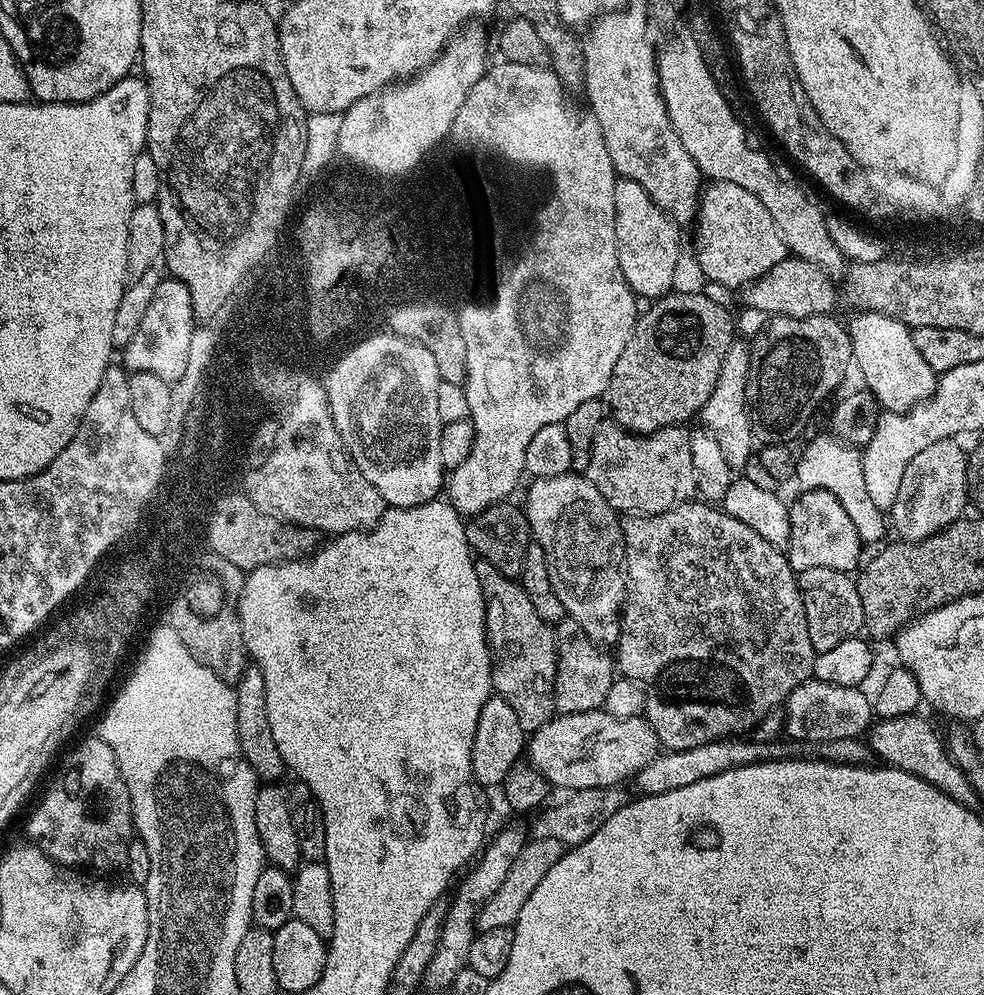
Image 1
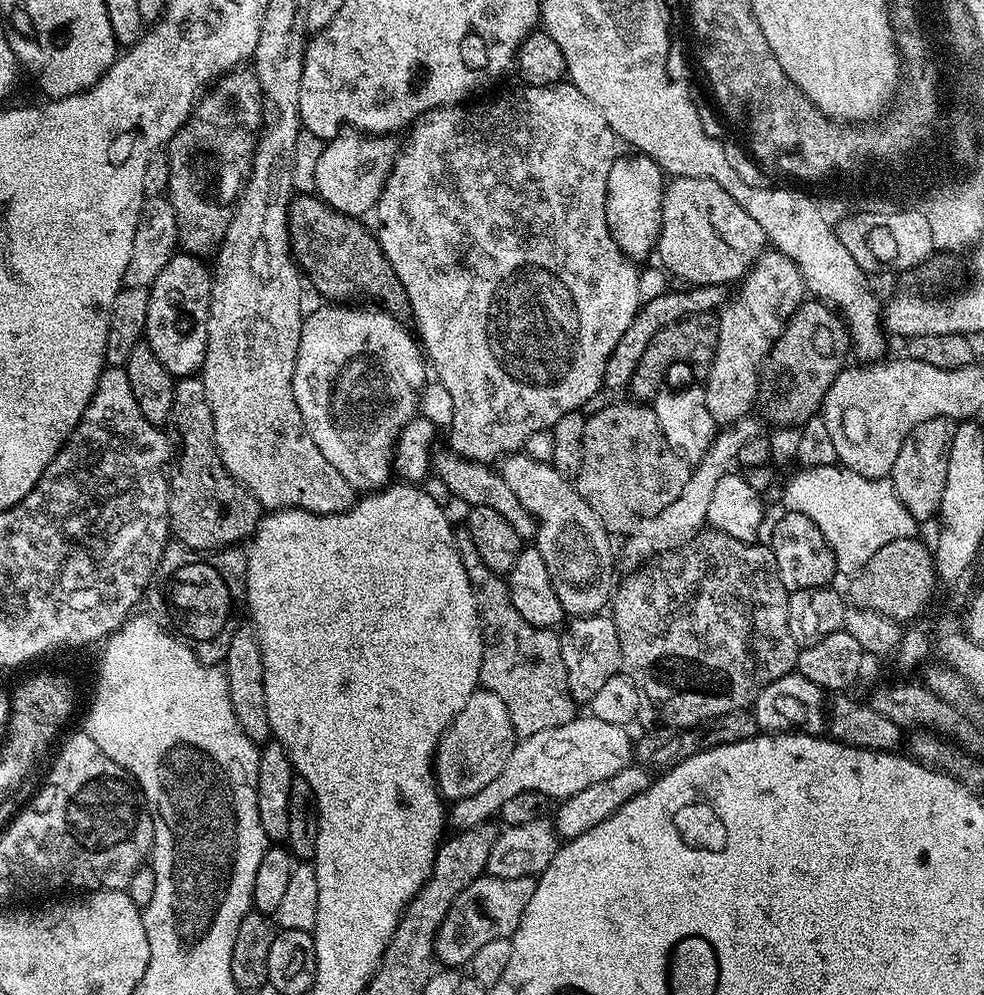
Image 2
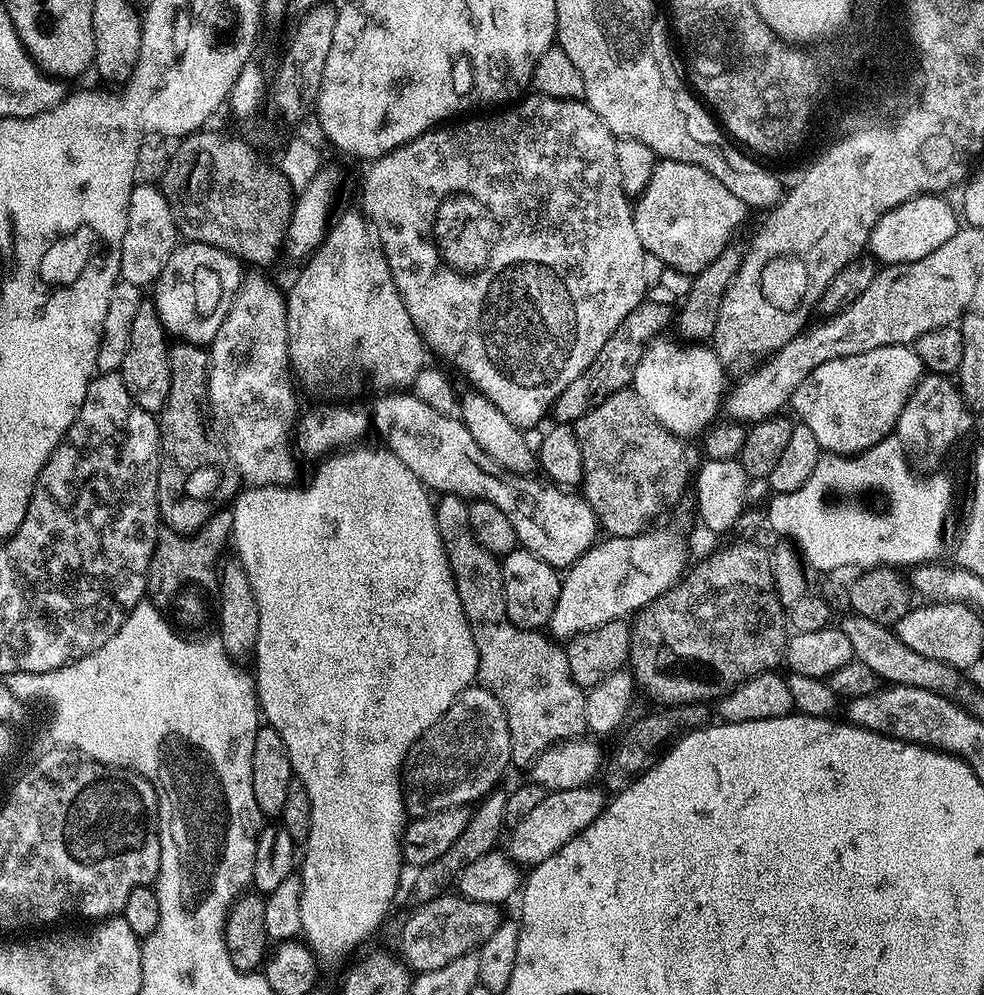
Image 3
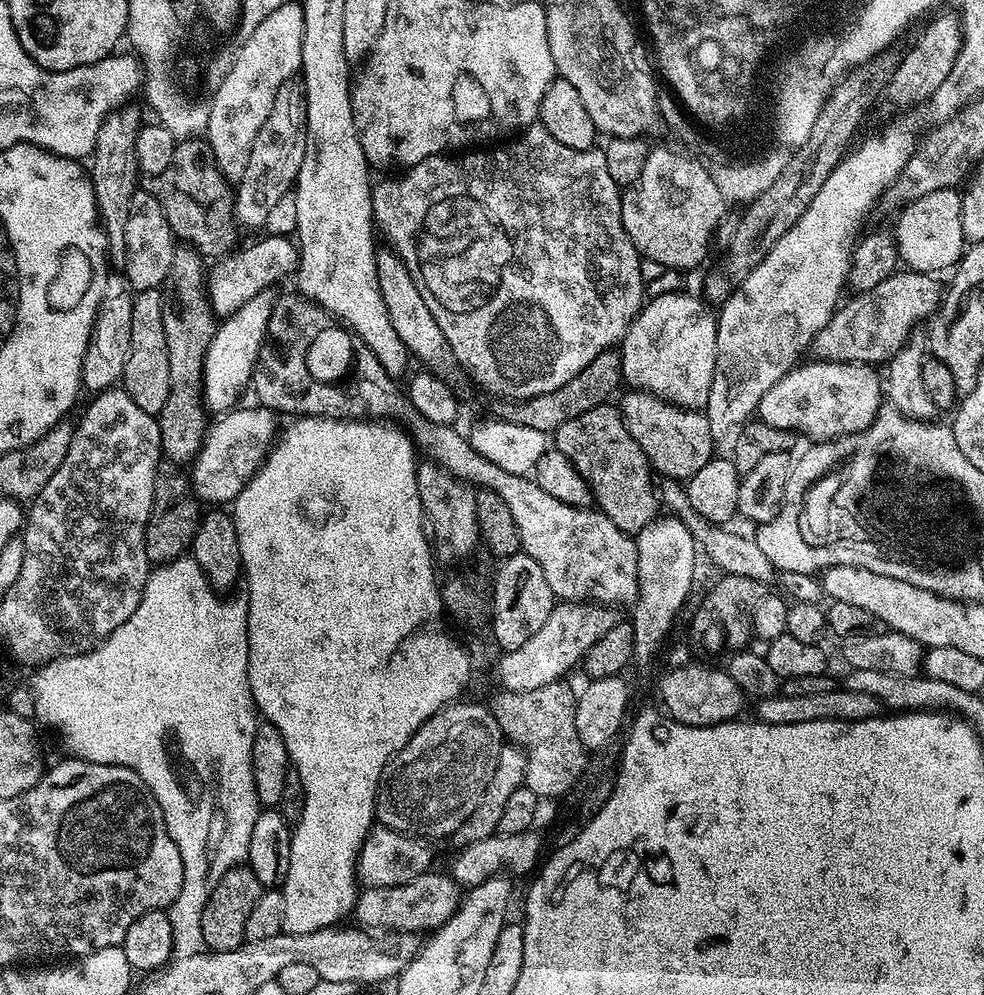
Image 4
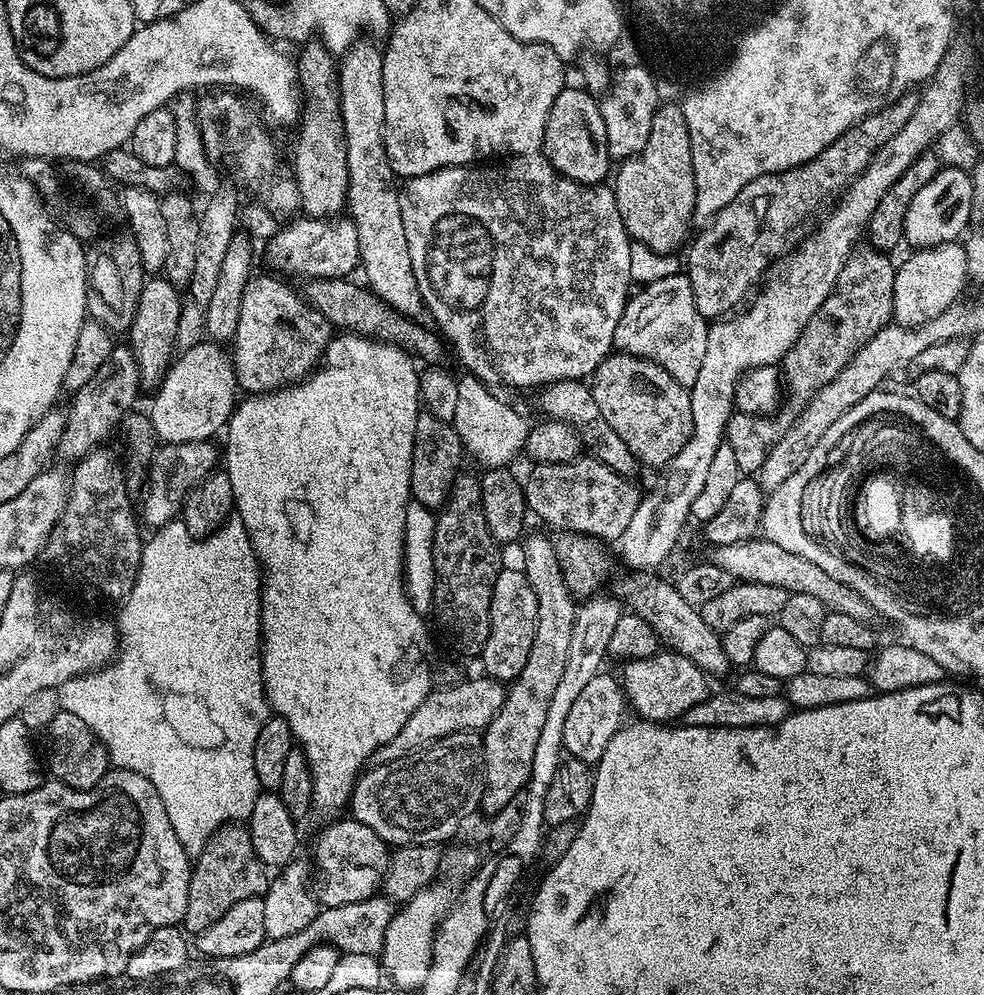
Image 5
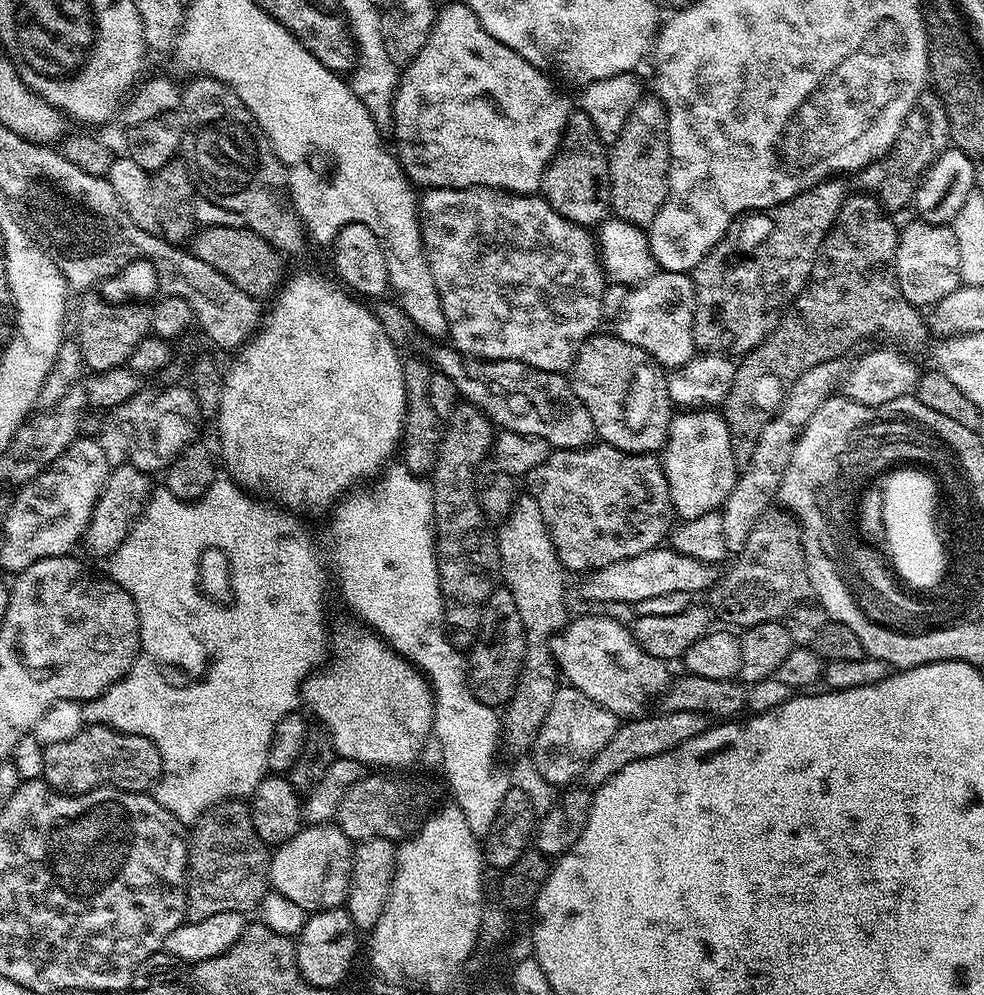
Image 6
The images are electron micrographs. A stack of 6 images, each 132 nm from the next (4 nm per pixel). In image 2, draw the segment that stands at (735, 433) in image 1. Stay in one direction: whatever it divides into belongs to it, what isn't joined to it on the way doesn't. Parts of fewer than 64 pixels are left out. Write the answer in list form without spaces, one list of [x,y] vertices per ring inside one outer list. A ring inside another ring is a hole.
[[[765,250],[753,262],[747,274],[739,281],[740,289],[734,292],[728,303],[719,309],[720,321],[714,324],[716,329],[716,349],[711,364],[707,365],[708,381],[702,384],[706,406],[715,418],[717,425],[727,426],[749,415],[753,411],[760,391],[760,370],[764,367],[764,359],[772,349],[772,341],[778,339],[788,320],[798,311],[806,299],[804,275],[798,266],[786,254],[775,250]]]

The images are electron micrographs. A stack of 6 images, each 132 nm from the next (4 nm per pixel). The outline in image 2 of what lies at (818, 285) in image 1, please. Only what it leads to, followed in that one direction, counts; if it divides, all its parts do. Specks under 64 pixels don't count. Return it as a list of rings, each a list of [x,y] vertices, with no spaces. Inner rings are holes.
[[[697,284],[684,286],[681,289],[681,292],[664,290],[641,303],[635,318],[630,322],[630,326],[626,326],[626,334],[622,334],[622,338],[618,338],[618,346],[614,346],[614,350],[610,354],[608,365],[604,371],[603,387],[605,389],[627,389],[631,385],[634,370],[638,366],[642,354],[646,354],[646,346],[650,346],[654,334],[658,334],[663,328],[668,328],[671,324],[677,324],[679,320],[696,318],[704,314],[700,312],[713,311],[712,313],[715,313],[723,308],[730,299],[729,289],[722,284]]]

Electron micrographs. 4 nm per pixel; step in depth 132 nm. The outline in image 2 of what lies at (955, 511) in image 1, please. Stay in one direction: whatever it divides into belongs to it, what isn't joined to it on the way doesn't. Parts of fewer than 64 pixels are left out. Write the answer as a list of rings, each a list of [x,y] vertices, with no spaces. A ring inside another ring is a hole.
[[[944,416],[930,418],[910,430],[904,440],[902,450],[898,450],[898,458],[894,458],[894,466],[890,473],[892,485],[896,487],[902,506],[917,522],[924,522],[937,515],[942,502],[942,490],[946,490],[946,464],[950,458],[950,444],[954,442],[954,430],[957,421],[948,420]]]

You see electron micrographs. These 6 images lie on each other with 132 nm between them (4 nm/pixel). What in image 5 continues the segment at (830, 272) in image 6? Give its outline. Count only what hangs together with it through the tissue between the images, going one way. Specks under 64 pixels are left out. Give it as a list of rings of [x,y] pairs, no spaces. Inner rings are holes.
[[[867,242],[853,248],[842,266],[842,274],[838,274],[838,282],[834,282],[834,290],[826,298],[826,302],[818,306],[810,322],[806,322],[806,330],[802,330],[798,342],[794,342],[794,346],[784,355],[782,376],[787,387],[788,384],[792,387],[792,400],[785,399],[771,416],[751,416],[745,412],[733,411],[731,418],[728,419],[728,425],[724,428],[724,438],[735,460],[738,461],[741,477],[755,477],[759,473],[762,462],[766,462],[770,450],[774,450],[774,446],[782,442],[782,434],[786,434],[786,430],[794,426],[794,422],[800,416],[801,407],[811,400],[819,388],[829,384],[848,365],[852,355],[864,345],[865,340],[871,338],[878,329],[892,320],[894,278],[897,270],[894,260],[892,264],[892,258],[889,253],[879,252]]]

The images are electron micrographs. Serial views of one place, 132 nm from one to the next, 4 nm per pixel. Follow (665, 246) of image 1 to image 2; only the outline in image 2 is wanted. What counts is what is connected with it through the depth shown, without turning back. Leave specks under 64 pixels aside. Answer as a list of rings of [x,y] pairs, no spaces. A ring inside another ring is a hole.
[[[643,154],[632,156],[617,155],[614,166],[610,166],[610,178],[606,178],[606,226],[614,238],[614,242],[622,250],[622,254],[633,262],[641,262],[656,250],[656,239],[660,237],[662,222],[662,198],[666,187],[666,174]]]

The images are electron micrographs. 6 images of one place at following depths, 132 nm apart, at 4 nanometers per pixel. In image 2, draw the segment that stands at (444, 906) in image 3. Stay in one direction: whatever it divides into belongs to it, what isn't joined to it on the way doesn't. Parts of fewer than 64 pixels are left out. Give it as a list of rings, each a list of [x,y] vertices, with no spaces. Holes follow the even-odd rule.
[[[487,874],[478,877],[466,890],[454,898],[454,906],[440,923],[436,935],[435,959],[441,965],[456,970],[467,965],[470,958],[486,942],[494,942],[494,938],[510,938],[518,930],[518,922],[522,922],[522,914],[526,910],[526,902],[534,895],[536,876],[522,878],[494,878]]]

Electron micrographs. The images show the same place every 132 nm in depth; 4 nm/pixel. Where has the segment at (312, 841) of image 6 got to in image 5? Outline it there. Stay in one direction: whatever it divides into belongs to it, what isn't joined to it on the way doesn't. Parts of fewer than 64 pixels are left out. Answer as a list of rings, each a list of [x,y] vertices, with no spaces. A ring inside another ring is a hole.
[[[351,818],[336,820],[329,828],[322,829],[316,840],[316,868],[320,873],[317,876],[315,873],[314,876],[314,895],[325,908],[369,900],[371,896],[377,895],[378,889],[383,885],[384,877],[388,875],[389,863],[389,845],[382,838],[378,838],[378,834],[370,830],[370,826],[362,826],[362,822]]]

